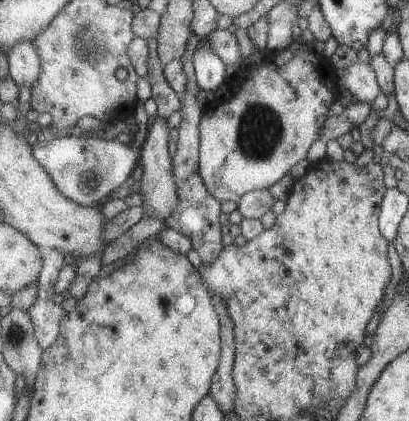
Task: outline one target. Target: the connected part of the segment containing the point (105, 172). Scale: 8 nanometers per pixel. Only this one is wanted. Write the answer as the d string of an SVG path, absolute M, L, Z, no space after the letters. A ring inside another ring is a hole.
M47 135L45 141L34 144L33 153L38 162L50 173L54 184L66 198L83 205L101 205L116 188L120 188L134 172L140 162L140 148L120 144L116 139L101 139L95 137L65 137L54 138Z

